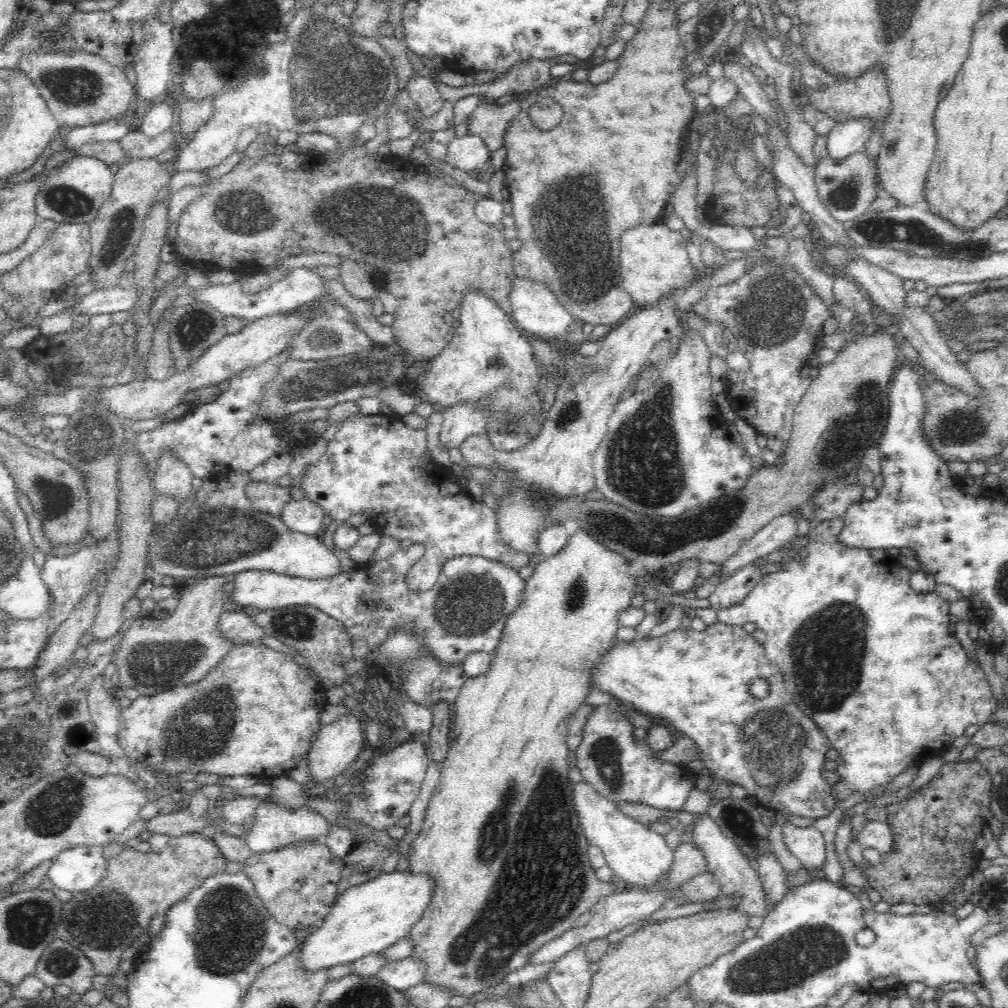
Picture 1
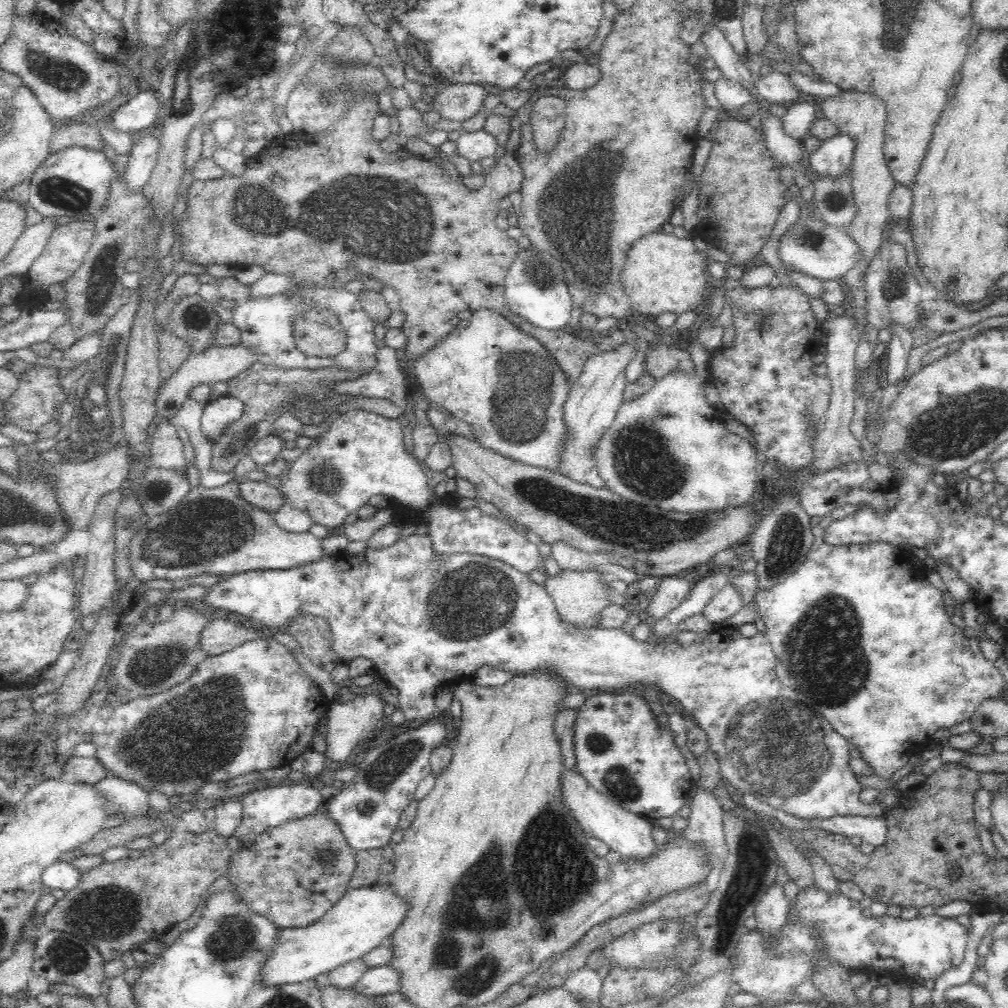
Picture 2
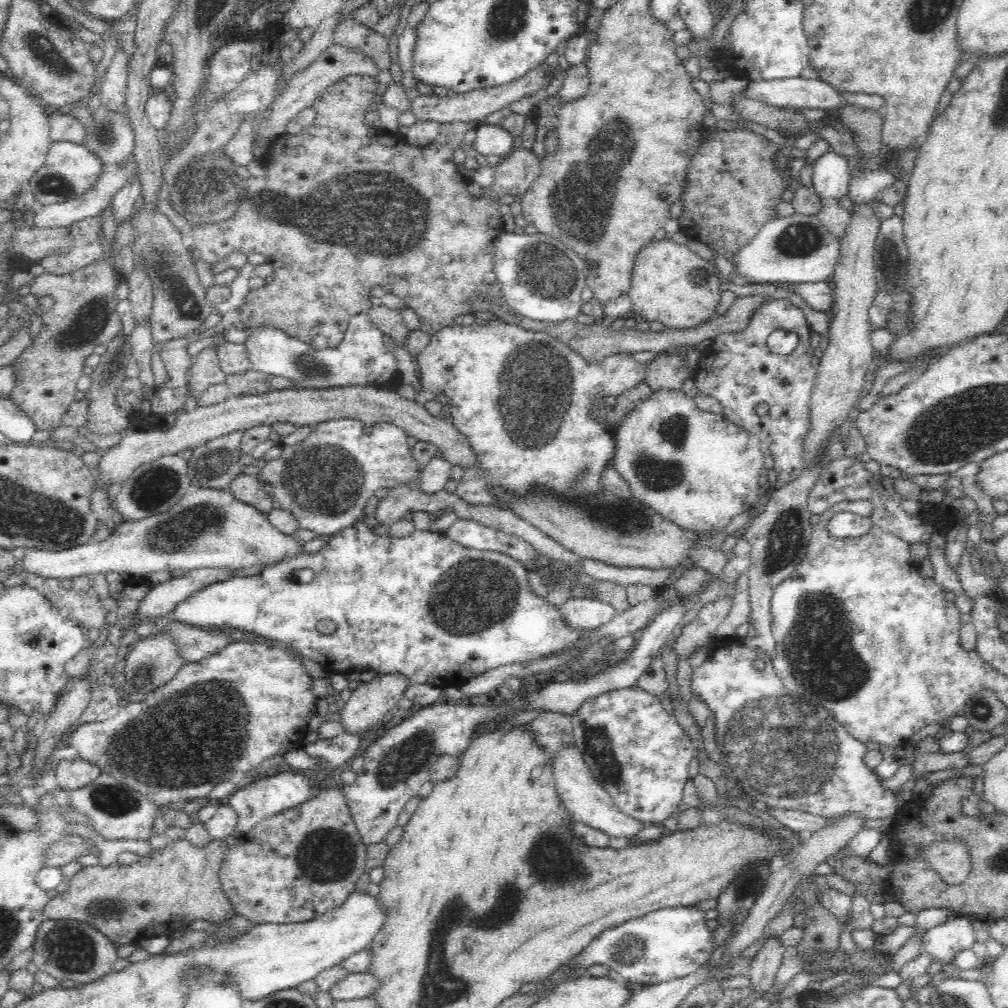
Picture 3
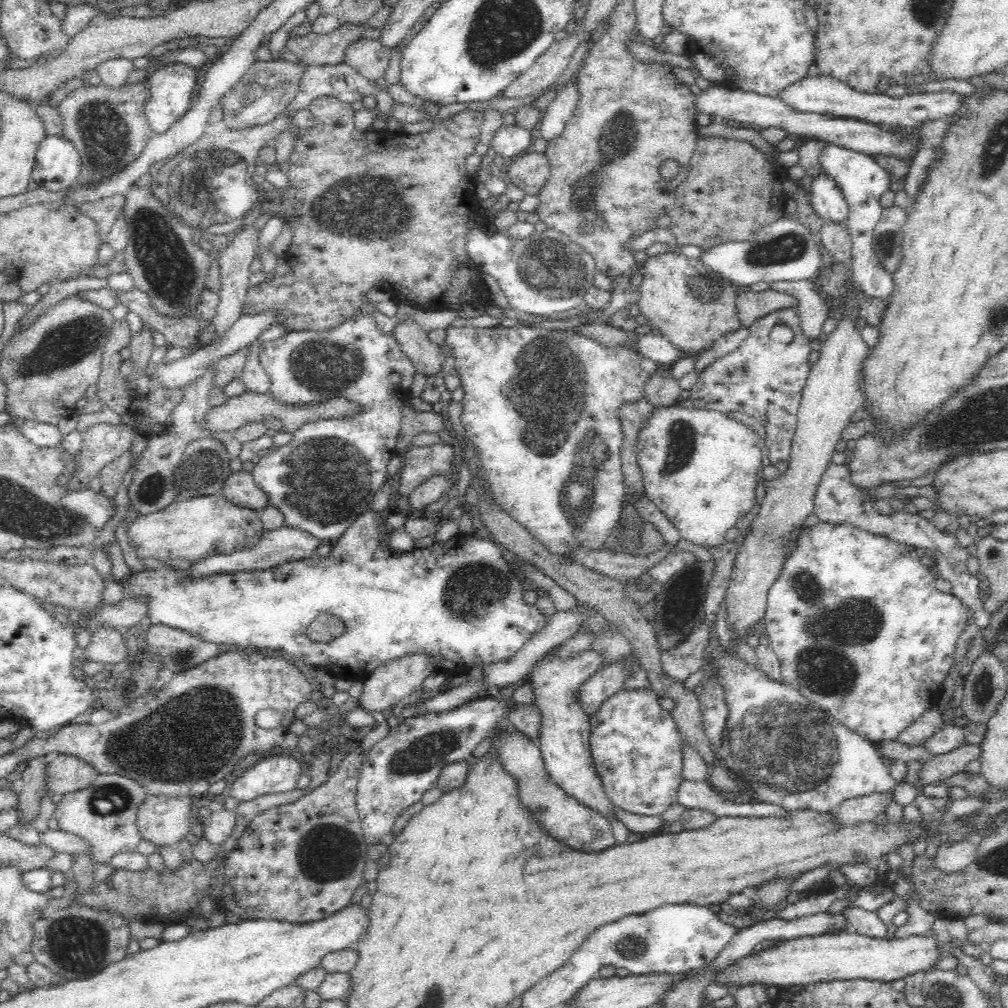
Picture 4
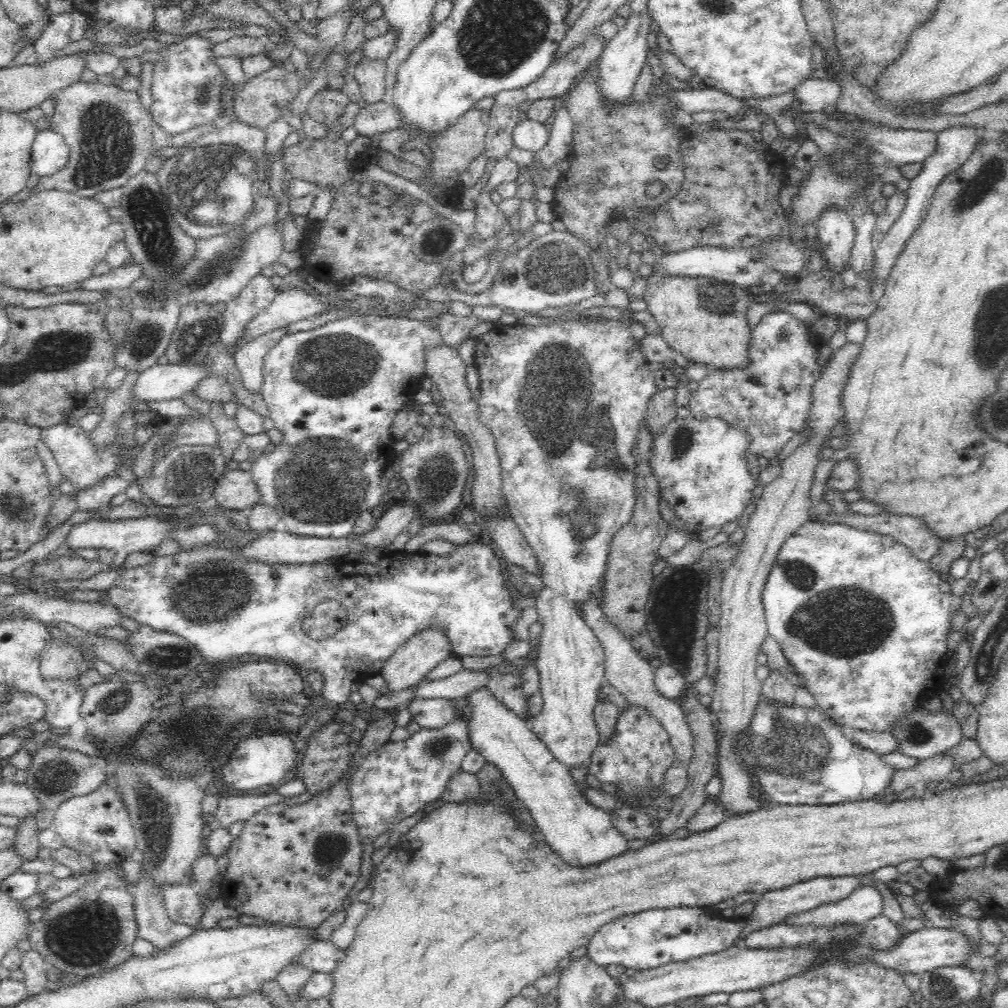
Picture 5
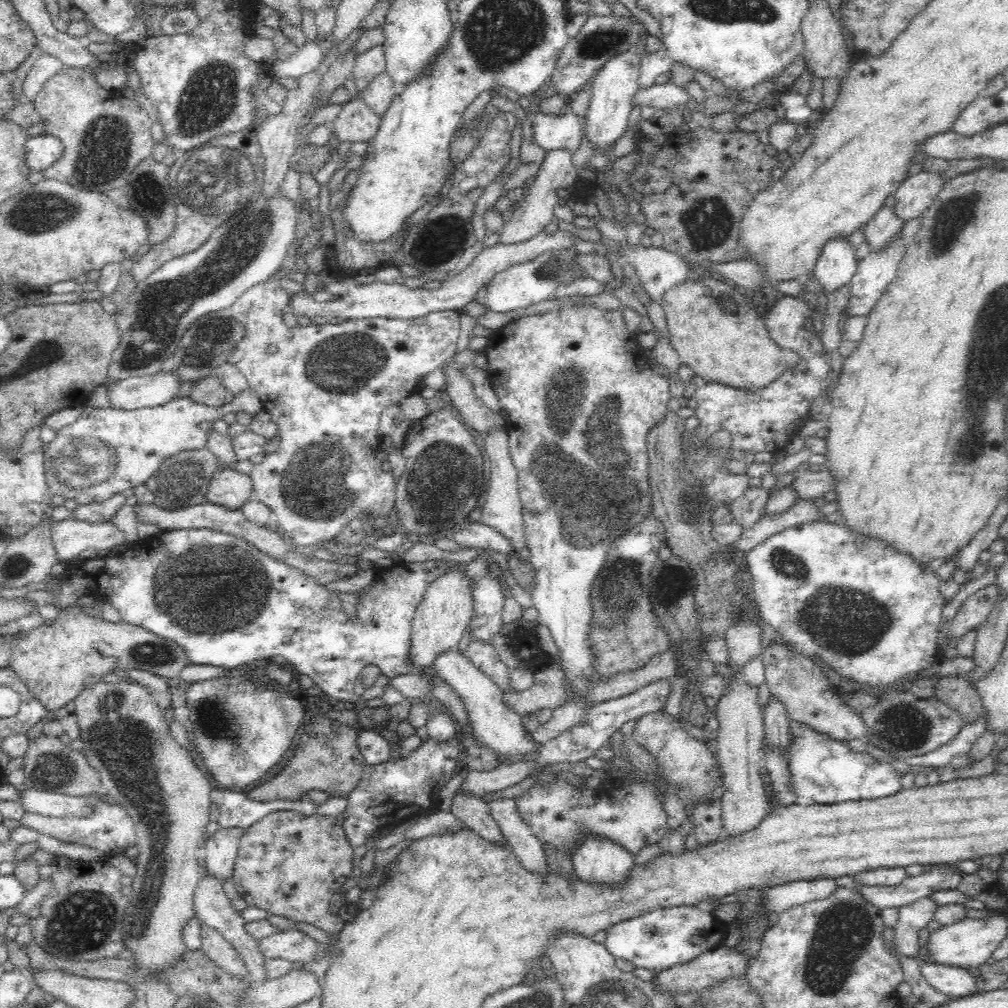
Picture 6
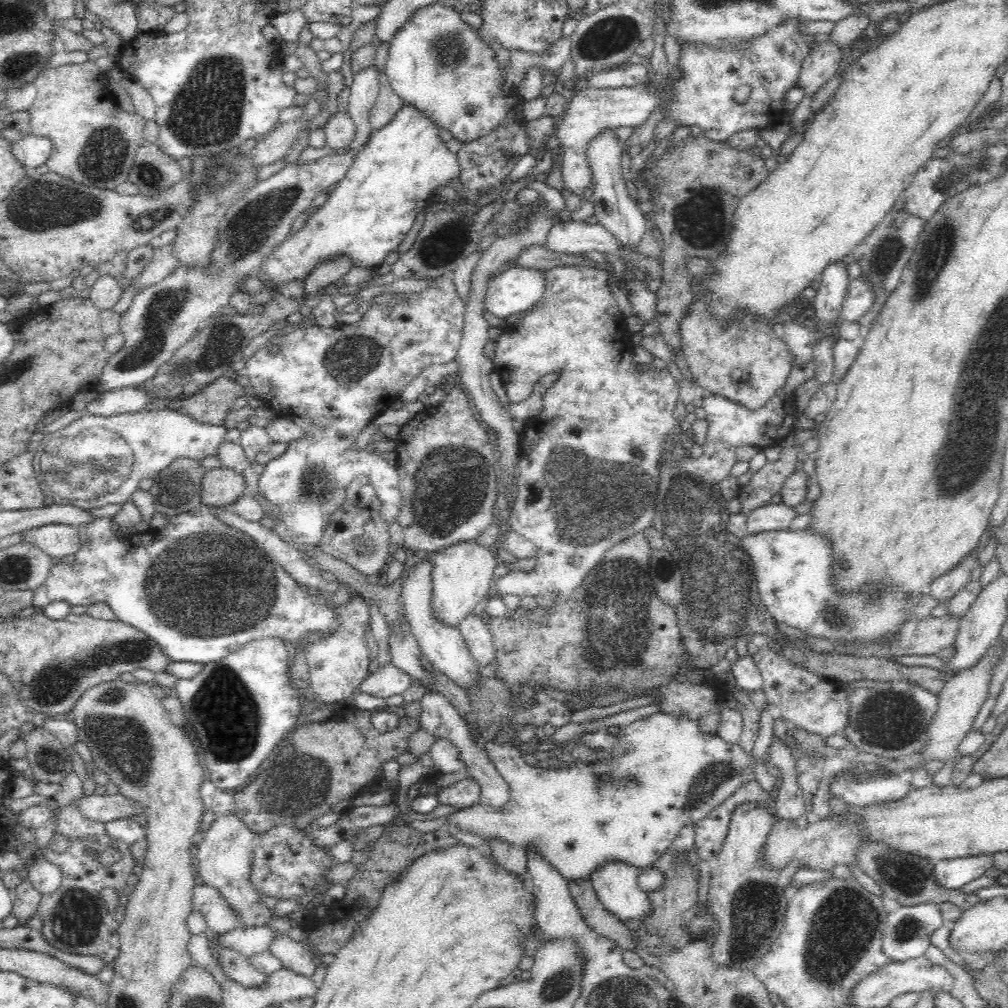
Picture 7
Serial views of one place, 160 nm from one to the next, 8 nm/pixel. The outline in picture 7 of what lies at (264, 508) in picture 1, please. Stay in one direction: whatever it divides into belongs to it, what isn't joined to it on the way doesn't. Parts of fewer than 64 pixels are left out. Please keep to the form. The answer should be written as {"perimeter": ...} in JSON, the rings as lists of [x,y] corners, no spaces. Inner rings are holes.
{"perimeter":[[[224,466],[206,470],[201,484],[201,501],[209,507],[230,508],[246,490],[242,472]]]}

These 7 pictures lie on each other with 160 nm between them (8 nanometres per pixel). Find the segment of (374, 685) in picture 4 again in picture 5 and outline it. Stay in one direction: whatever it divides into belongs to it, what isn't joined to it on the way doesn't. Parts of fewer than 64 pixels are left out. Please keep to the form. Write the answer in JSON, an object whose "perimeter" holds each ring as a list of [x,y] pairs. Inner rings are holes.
{"perimeter":[[[428,628],[420,634],[416,634],[410,642],[406,642],[401,648],[398,648],[394,655],[386,660],[378,674],[384,678],[389,689],[388,694],[404,691],[422,682],[432,669],[443,663],[451,654],[449,638],[437,628]]]}

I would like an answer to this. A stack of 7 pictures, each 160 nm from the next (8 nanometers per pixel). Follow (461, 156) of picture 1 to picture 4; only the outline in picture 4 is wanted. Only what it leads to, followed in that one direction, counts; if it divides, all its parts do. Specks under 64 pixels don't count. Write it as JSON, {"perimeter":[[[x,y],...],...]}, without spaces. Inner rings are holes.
{"perimeter":[[[502,126],[492,136],[488,146],[505,159],[516,158],[532,148],[535,131],[514,126]]]}

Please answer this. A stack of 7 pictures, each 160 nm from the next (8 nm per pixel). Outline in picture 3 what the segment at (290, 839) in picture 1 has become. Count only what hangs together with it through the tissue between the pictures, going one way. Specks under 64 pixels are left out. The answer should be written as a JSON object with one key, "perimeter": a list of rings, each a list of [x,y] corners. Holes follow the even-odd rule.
{"perimeter":[[[292,770],[291,772],[276,773],[272,776],[258,777],[254,782],[237,789],[231,796],[225,799],[226,802],[237,812],[237,826],[234,830],[239,837],[250,832],[259,822],[265,818],[270,818],[275,814],[296,808],[311,799],[312,787],[310,777],[304,776],[302,772]]]}

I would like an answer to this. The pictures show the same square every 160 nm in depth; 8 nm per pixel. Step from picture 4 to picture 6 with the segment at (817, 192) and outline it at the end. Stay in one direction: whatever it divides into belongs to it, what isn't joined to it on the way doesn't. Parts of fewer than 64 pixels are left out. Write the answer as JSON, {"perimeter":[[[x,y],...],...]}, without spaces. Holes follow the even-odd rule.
{"perimeter":[[[836,234],[824,242],[812,274],[827,294],[851,282],[858,261],[854,244]]]}

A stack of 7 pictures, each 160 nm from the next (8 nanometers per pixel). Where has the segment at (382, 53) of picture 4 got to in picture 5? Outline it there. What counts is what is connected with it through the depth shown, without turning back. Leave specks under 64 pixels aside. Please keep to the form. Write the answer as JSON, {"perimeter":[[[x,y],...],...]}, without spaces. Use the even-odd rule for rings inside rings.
{"perimeter":[[[365,56],[351,69],[351,73],[359,84],[361,98],[366,103],[376,104],[388,98],[385,90],[386,69],[385,60],[370,60]]]}

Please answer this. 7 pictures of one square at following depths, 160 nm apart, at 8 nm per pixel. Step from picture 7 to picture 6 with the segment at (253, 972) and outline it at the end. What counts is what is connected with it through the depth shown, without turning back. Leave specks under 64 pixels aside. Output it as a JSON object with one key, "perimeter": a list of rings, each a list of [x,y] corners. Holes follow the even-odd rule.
{"perimeter":[[[200,924],[200,938],[202,939],[202,952],[226,972],[248,980],[246,963],[235,951],[235,948],[225,941],[218,931],[207,924]]]}

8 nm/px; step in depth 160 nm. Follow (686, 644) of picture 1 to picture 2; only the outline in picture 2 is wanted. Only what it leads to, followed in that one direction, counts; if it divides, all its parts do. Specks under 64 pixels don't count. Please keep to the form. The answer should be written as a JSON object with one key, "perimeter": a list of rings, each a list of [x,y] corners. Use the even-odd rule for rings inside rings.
{"perimeter":[[[413,533],[404,539],[398,539],[394,544],[386,548],[365,549],[364,552],[358,552],[358,554],[340,551],[335,553],[334,556],[327,554],[324,558],[306,563],[301,567],[284,570],[274,570],[272,568],[270,570],[246,571],[229,575],[211,587],[208,594],[204,596],[204,605],[210,606],[210,608],[221,608],[222,610],[236,612],[246,618],[258,620],[266,629],[276,629],[278,631],[282,631],[287,626],[287,623],[298,614],[306,615],[308,613],[323,617],[330,623],[332,633],[334,634],[334,652],[338,653],[338,657],[342,661],[348,662],[356,658],[356,656],[364,656],[364,658],[372,661],[373,669],[378,677],[397,696],[397,710],[402,722],[432,718],[436,711],[432,706],[431,698],[434,697],[434,691],[439,688],[439,685],[441,683],[456,685],[464,681],[470,681],[474,672],[484,664],[507,671],[511,675],[532,673],[541,669],[542,671],[550,671],[550,673],[558,675],[564,683],[572,684],[572,686],[577,687],[584,693],[598,694],[602,691],[622,692],[623,688],[651,687],[681,704],[683,716],[694,719],[698,727],[707,734],[708,750],[713,752],[716,755],[716,759],[718,759],[722,781],[744,792],[742,800],[746,808],[751,810],[756,805],[758,807],[761,799],[763,799],[764,802],[775,809],[809,821],[812,819],[829,819],[837,816],[884,816],[884,804],[863,804],[860,801],[860,784],[856,781],[854,772],[848,767],[848,753],[852,747],[849,742],[833,730],[824,716],[818,713],[814,714],[814,712],[808,710],[806,712],[806,732],[792,732],[792,730],[796,730],[796,726],[794,726],[796,718],[788,718],[788,714],[786,714],[786,718],[780,716],[780,712],[784,712],[784,710],[800,710],[800,707],[803,705],[794,690],[782,685],[776,673],[776,656],[772,651],[770,642],[767,640],[767,636],[762,633],[758,633],[756,636],[752,636],[752,638],[744,638],[738,628],[719,626],[709,633],[708,636],[704,638],[696,637],[692,645],[683,647],[677,641],[668,642],[668,645],[664,641],[656,642],[652,639],[645,642],[636,641],[631,634],[627,634],[618,628],[604,629],[600,627],[590,628],[590,630],[577,630],[577,628],[565,624],[562,618],[559,618],[550,596],[544,591],[544,587],[541,584],[534,582],[529,577],[529,573],[520,572],[518,569],[500,560],[491,559],[484,555],[470,554],[469,552],[436,557],[434,549],[432,549],[430,537],[426,534],[419,535],[417,533]]]}

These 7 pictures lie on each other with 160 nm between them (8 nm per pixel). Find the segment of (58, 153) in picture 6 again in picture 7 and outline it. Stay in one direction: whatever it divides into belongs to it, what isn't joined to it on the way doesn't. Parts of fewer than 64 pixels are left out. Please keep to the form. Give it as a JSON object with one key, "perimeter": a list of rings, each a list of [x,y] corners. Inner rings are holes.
{"perimeter":[[[24,134],[13,143],[12,154],[26,170],[33,171],[46,164],[54,154],[54,144],[47,137]]]}

